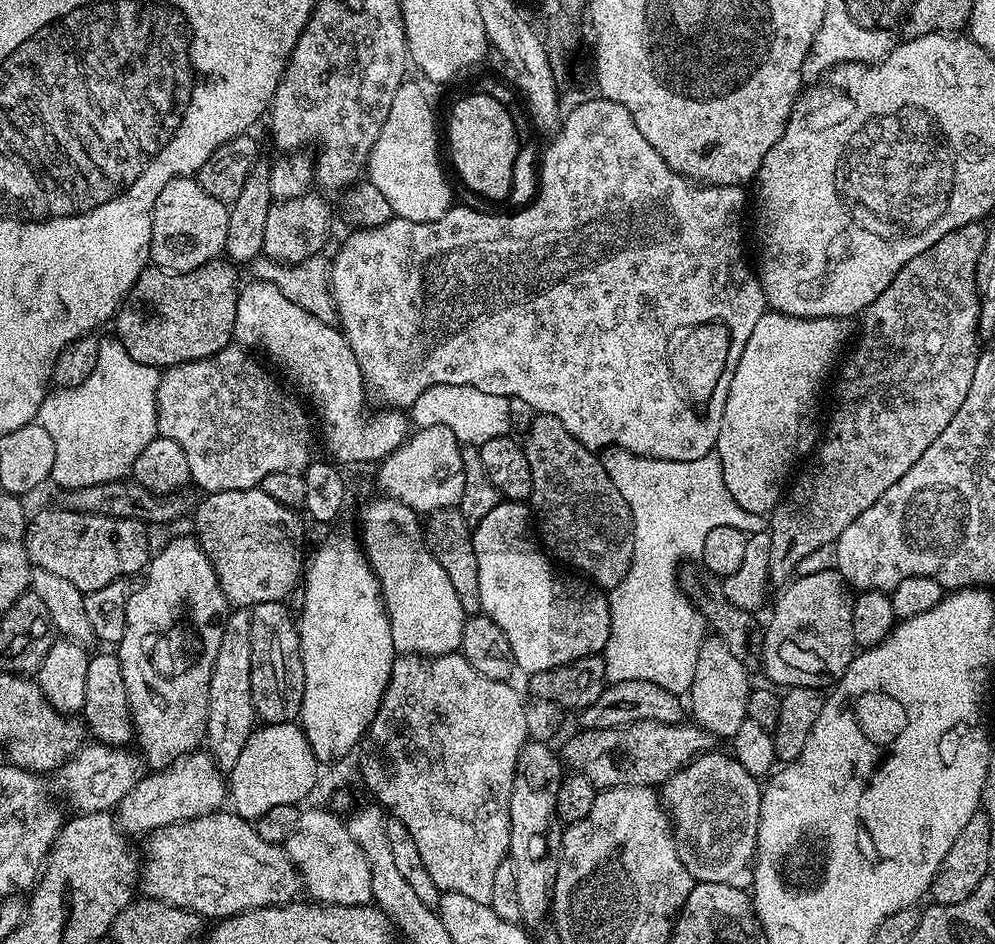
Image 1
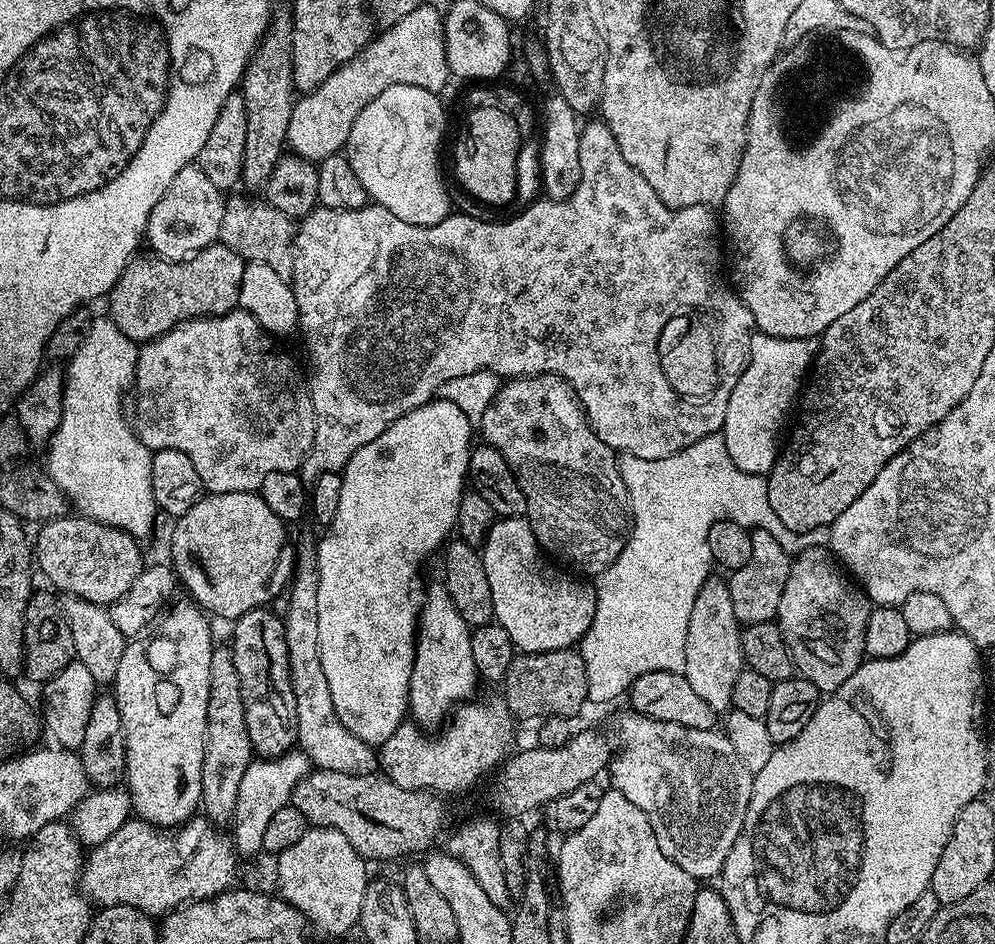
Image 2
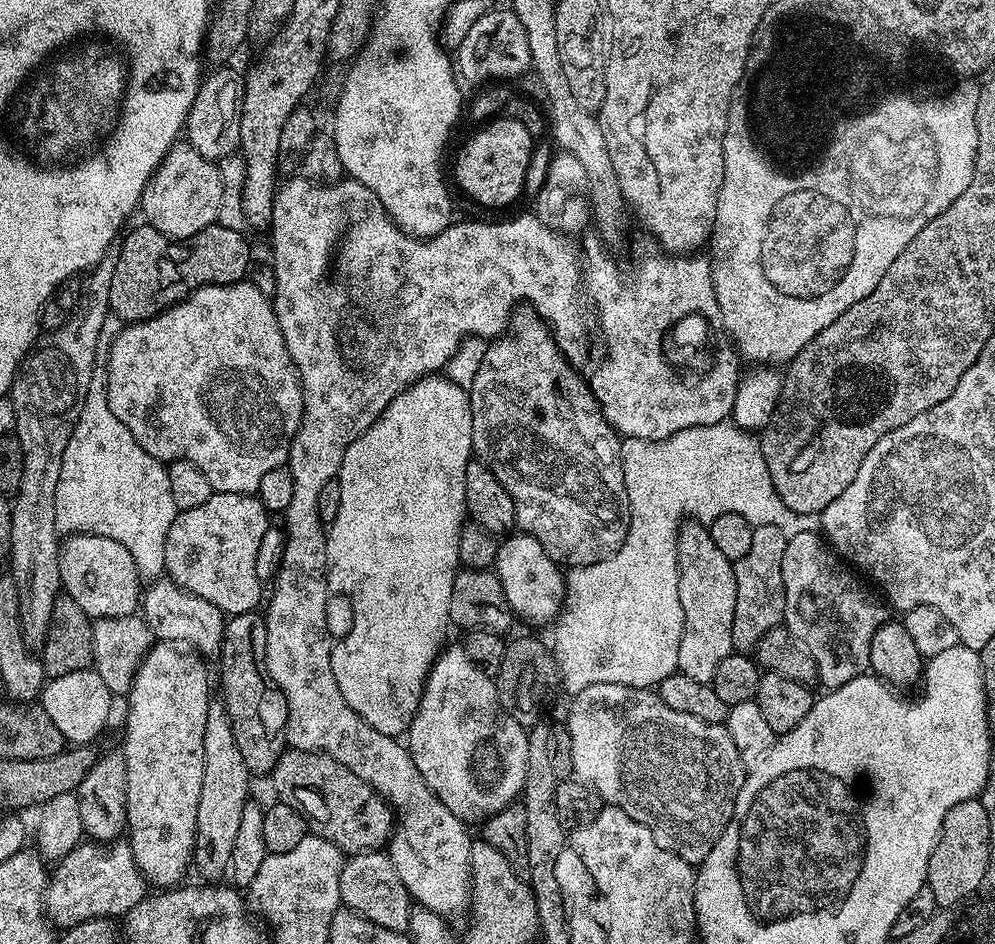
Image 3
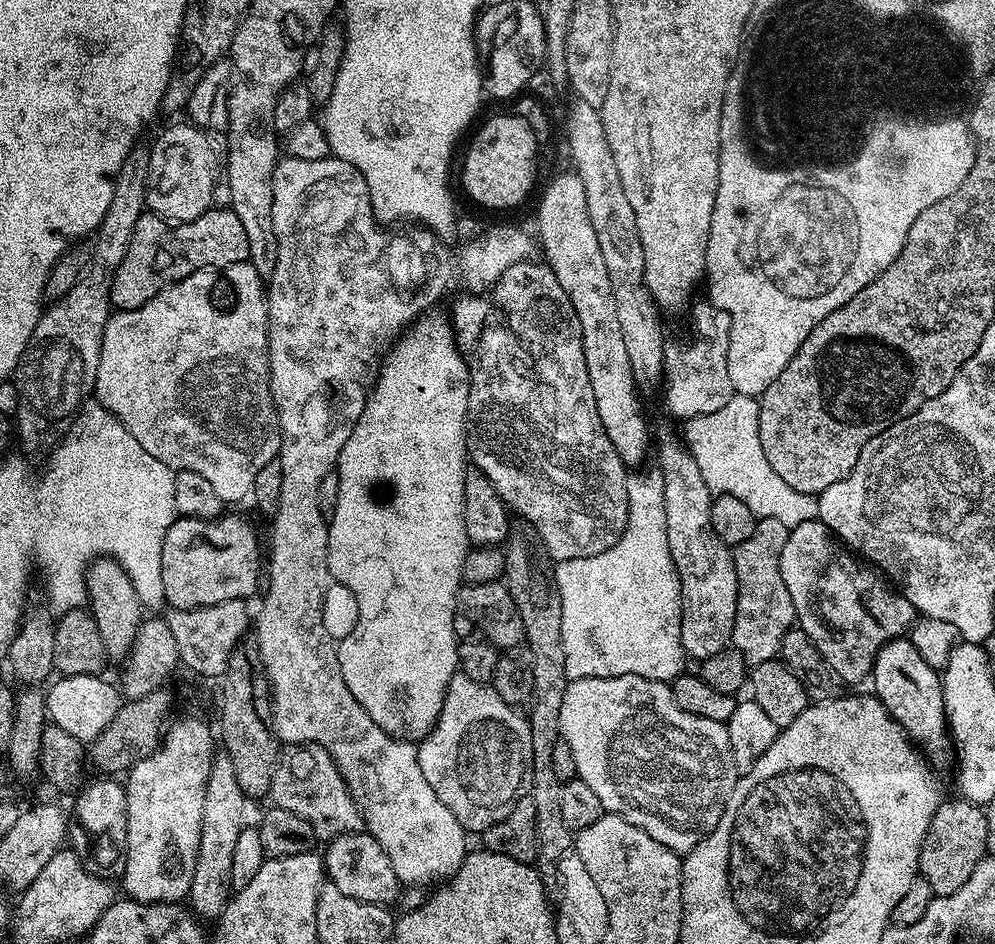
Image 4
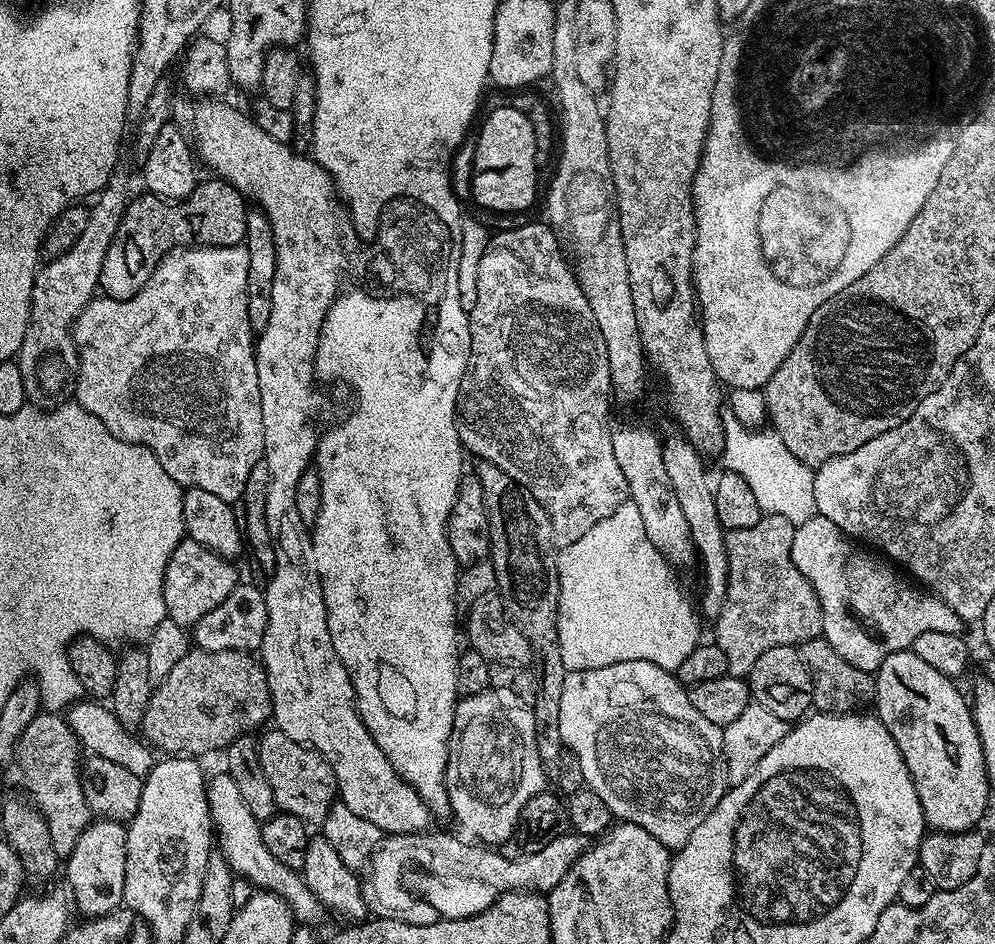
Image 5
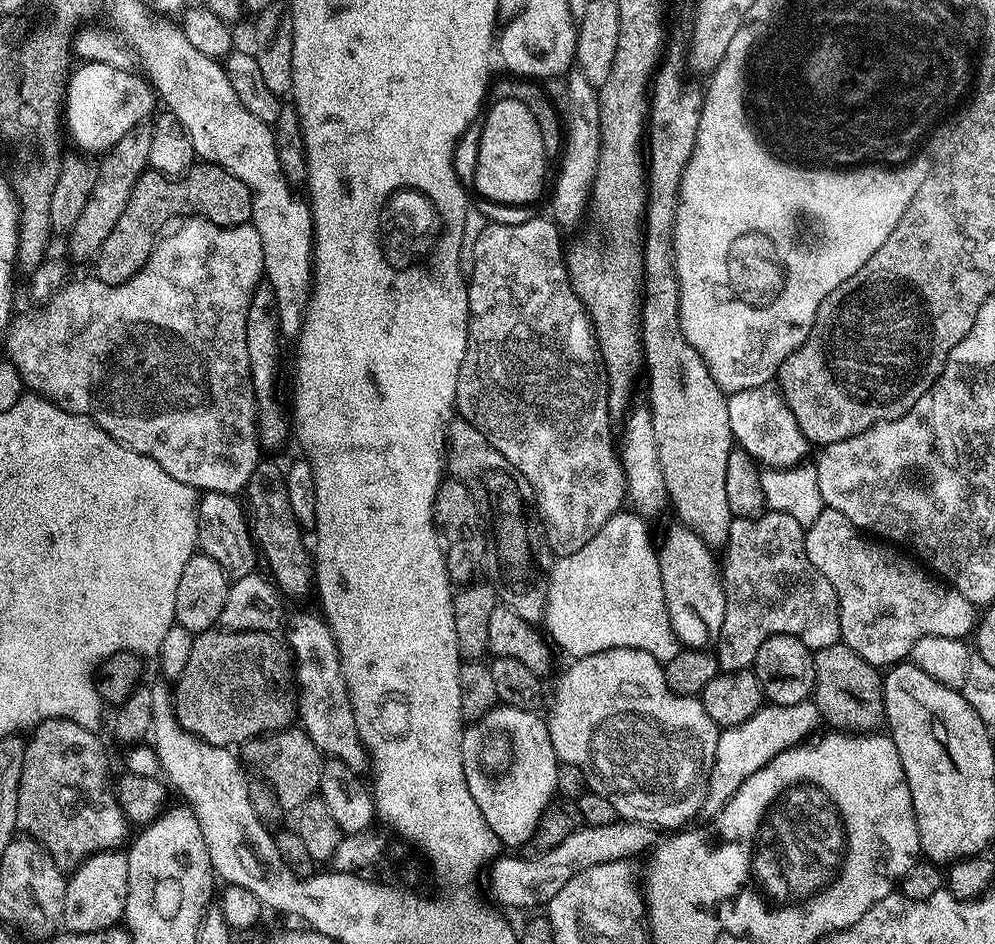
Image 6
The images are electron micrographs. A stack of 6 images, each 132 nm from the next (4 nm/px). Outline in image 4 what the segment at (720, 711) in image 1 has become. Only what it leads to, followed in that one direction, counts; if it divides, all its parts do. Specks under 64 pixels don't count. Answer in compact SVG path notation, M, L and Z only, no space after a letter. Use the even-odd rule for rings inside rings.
M664 432L660 441L655 441L654 456L660 463L659 483L664 489L664 509L666 510L666 542L670 542L670 558L676 567L682 598L682 646L685 657L699 662L710 658L710 654L718 654L732 643L734 630L734 614L738 610L738 574L734 570L732 548L714 534L714 526L710 522L710 506L714 493L706 486L706 478L702 478L702 470L698 470L698 462L692 451L679 435Z

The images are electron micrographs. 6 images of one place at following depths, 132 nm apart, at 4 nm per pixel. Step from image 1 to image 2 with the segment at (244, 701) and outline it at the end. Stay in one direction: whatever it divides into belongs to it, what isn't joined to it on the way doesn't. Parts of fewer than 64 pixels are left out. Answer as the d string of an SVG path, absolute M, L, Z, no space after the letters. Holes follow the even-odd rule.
M213 647L210 658L210 702L206 710L206 738L202 762L202 798L200 803L207 819L217 826L231 821L236 815L238 786L246 774L254 753L250 734L246 734L246 710L242 710L242 682L238 682L238 669L234 666L231 647Z

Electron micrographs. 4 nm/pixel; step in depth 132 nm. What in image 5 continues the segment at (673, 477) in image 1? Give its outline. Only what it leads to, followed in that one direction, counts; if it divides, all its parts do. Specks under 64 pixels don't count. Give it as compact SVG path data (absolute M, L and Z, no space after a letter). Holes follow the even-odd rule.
M734 418L725 419L723 456L723 467L727 471L746 478L750 490L754 490L754 498L758 498L761 513L781 516L794 525L817 515L814 502L815 471L786 450L786 442L782 442L776 432L747 428ZM630 499L625 500L622 506L610 518L602 518L598 526L593 526L587 534L582 534L578 542L570 542L559 549L556 558L556 569L558 570L558 582L560 583L560 597L558 598L558 646L562 650L562 666L565 673L585 672L602 666L614 666L614 662L630 662L631 660L645 660L654 662L654 666L662 666L666 671L675 673L678 666L682 666L697 644L701 643L700 624L697 611L684 597L684 588L680 585L677 569L669 564L668 559L646 538L646 526L642 526L642 514L638 514L638 506Z

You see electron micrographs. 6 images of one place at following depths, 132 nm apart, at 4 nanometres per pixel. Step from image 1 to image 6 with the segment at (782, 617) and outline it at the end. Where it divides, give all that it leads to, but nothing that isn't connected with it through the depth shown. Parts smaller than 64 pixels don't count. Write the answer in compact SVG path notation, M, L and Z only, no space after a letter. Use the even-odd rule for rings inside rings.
M825 508L814 522L807 525L804 541L806 554L810 562L834 586L840 603L840 640L850 646L866 662L875 668L899 664L907 661L912 655L914 642L918 638L937 636L938 638L964 638L975 629L978 619L977 605L969 602L958 589L949 586L943 579L937 578L927 567L915 564L908 556L903 556L899 547L876 538L862 534L846 518L846 514L838 514L838 510Z

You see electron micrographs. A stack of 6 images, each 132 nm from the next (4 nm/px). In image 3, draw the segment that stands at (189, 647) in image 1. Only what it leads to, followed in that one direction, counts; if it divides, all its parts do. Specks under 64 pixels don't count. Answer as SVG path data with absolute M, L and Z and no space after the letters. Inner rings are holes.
M164 652L160 656L160 664L151 664L151 662L146 662L141 665L137 676L134 678L132 683L132 688L129 690L126 697L126 703L129 704L128 708L128 721L124 724L124 745L122 745L122 751L124 753L124 761L126 762L126 802L128 803L128 826L126 829L127 839L132 845L132 853L134 854L134 862L138 866L138 870L143 874L145 881L149 885L157 884L155 887L160 890L167 890L169 888L177 887L181 883L180 880L184 875L187 874L188 868L190 872L190 865L193 863L192 851L196 845L196 823L198 822L198 794L202 794L202 774L204 773L204 735L206 734L206 714L208 713L208 706L210 703L210 695L208 696L208 672L204 669L205 661L201 659L199 655L188 654L192 656L183 656L180 652Z

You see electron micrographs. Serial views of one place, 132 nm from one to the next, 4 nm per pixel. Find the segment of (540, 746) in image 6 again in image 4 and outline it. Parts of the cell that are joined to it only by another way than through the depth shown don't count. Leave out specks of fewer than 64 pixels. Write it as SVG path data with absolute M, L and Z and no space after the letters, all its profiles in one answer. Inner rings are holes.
M457 674L452 677L452 681L448 683L448 689L444 695L442 702L442 710L438 714L436 724L432 731L419 741L418 744L418 766L422 766L422 775L426 777L426 782L430 782L430 786L434 789L434 794L438 794L438 798L442 798L442 803L450 806L450 814L454 814L454 818L458 818L458 822L469 833L483 833L484 829L494 826L498 822L502 822L502 818L506 818L506 814L510 814L510 810L514 810L514 806L522 797L529 795L532 787L532 751L530 750L530 726L527 719L523 715L519 716L517 709L513 705L508 704L497 694L495 688L487 684L479 684L474 682L474 678L466 678L463 674Z

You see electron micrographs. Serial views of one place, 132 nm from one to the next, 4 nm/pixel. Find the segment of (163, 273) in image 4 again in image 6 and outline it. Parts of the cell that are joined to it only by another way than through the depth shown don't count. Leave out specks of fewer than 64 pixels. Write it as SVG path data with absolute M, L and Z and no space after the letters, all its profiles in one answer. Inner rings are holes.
M196 162L184 175L175 178L151 170L142 173L130 194L130 202L126 202L126 210L122 210L122 218L118 218L114 230L110 230L110 238L102 242L96 255L95 279L121 284L134 278L156 249L160 227L175 216L203 218L223 228L233 228L251 221L252 195L241 180L217 164Z

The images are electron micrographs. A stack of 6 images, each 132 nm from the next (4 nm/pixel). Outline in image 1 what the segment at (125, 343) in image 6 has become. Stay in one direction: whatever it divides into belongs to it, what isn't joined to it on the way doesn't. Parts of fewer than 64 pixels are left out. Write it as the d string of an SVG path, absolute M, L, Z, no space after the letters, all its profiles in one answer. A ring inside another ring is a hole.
M229 346L205 360L191 360L163 369L160 377L156 431L182 446L186 462L190 462L191 483L197 484L201 493L255 488L266 474L303 473L304 467L314 459L309 409L295 395L283 392L279 382L252 356L255 355L243 346Z

